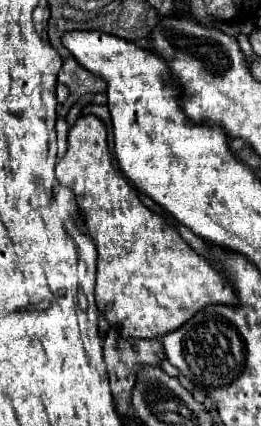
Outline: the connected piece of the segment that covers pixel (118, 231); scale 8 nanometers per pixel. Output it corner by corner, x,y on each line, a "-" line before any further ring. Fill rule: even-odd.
82,116
68,132
68,150
56,164
56,178
78,196
78,206
86,218
86,228
98,248
96,272
96,306
100,316
114,324
122,338
162,338
166,332
182,326
198,308
206,304
234,304
234,290
212,268
212,264
196,254
180,234
156,212
148,210
136,190
112,166
108,152
106,126
96,116

